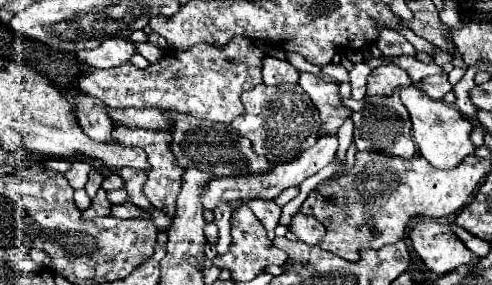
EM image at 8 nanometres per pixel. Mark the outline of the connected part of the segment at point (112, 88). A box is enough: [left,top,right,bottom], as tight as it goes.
[79,38,263,122]

